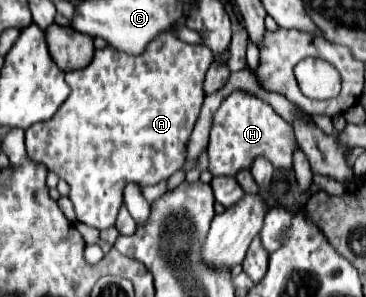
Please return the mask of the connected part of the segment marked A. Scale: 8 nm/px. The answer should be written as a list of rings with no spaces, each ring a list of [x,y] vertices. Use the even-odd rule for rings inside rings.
[[[160,34],[150,42],[142,56],[130,56],[106,46],[94,52],[94,58],[86,68],[66,74],[66,82],[72,88],[68,100],[52,120],[26,130],[26,152],[32,162],[44,164],[50,172],[56,172],[58,178],[68,182],[78,222],[98,230],[114,226],[122,206],[122,192],[128,182],[140,186],[158,184],[184,164],[186,142],[204,102],[202,84],[212,58],[212,50],[204,44],[186,44],[172,34]]]

